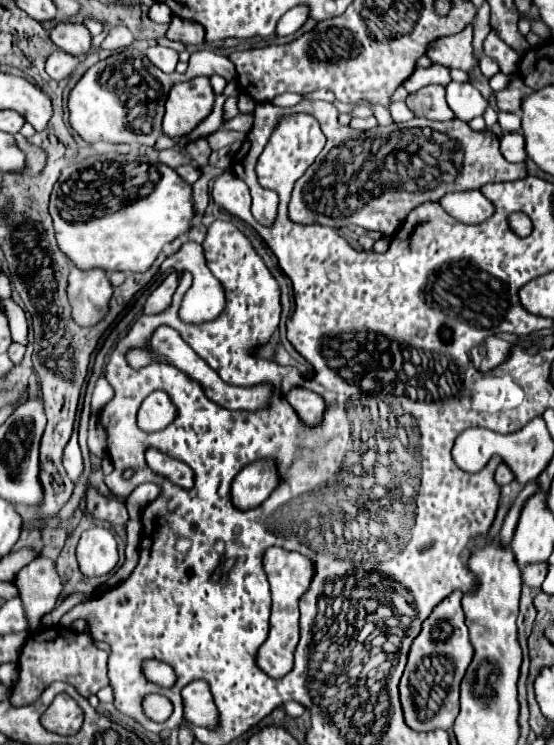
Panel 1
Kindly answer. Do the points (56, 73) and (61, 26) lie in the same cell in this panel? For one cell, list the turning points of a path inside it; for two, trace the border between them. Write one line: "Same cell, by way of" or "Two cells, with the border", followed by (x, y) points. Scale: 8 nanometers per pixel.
Two cells, with the border (57, 48), (62, 49), (63, 52), (69, 53), (70, 55), (75, 55), (82, 58)

